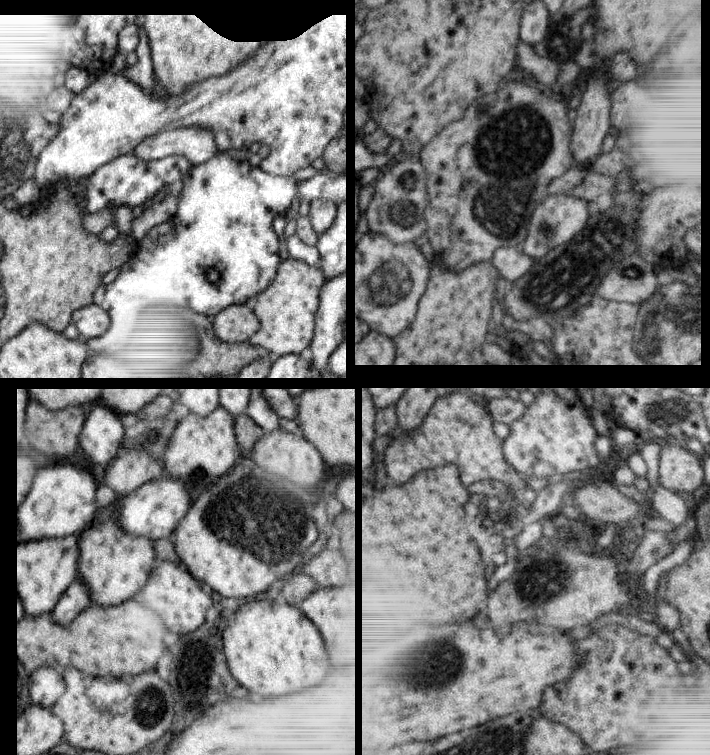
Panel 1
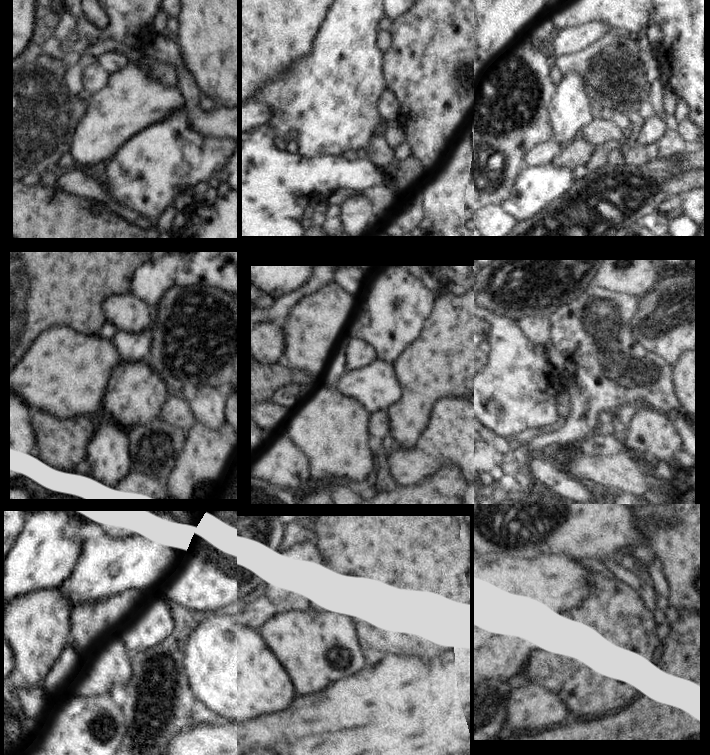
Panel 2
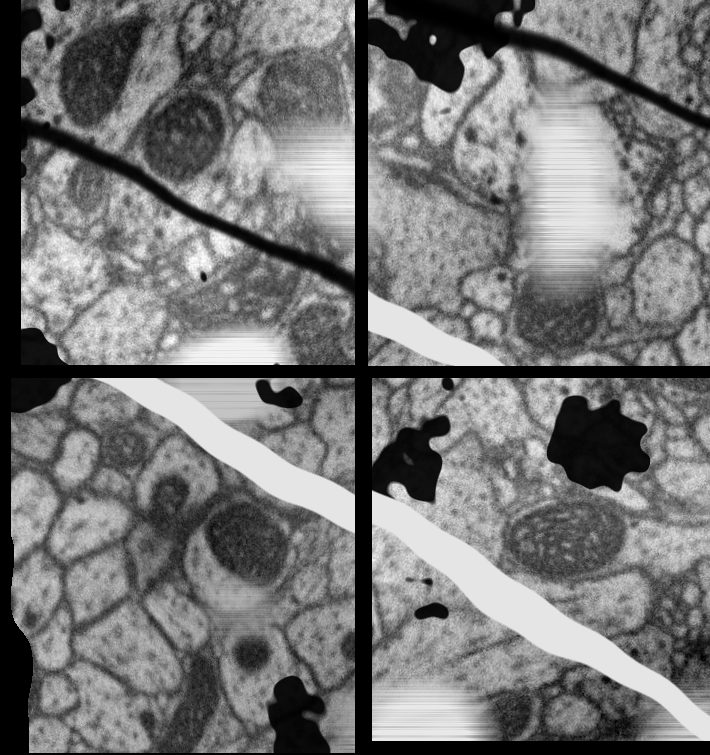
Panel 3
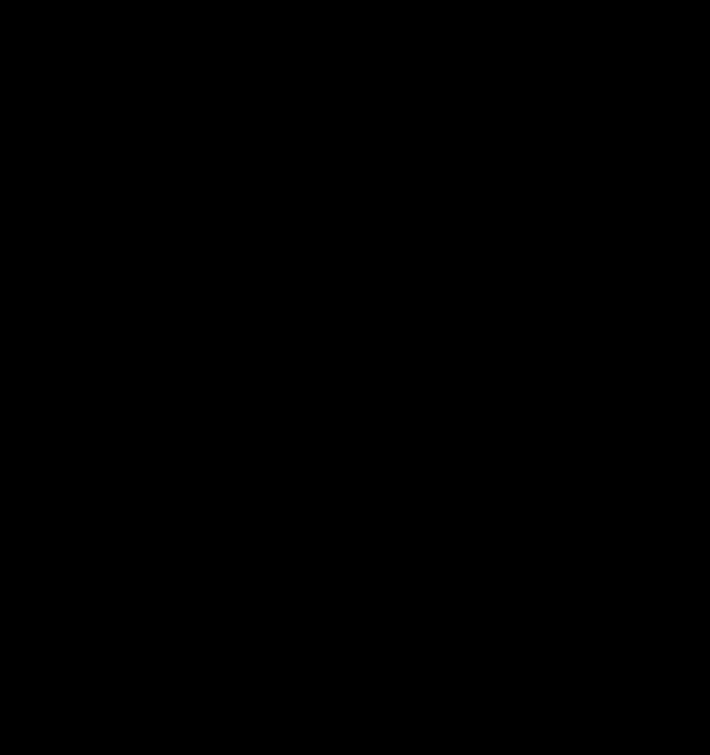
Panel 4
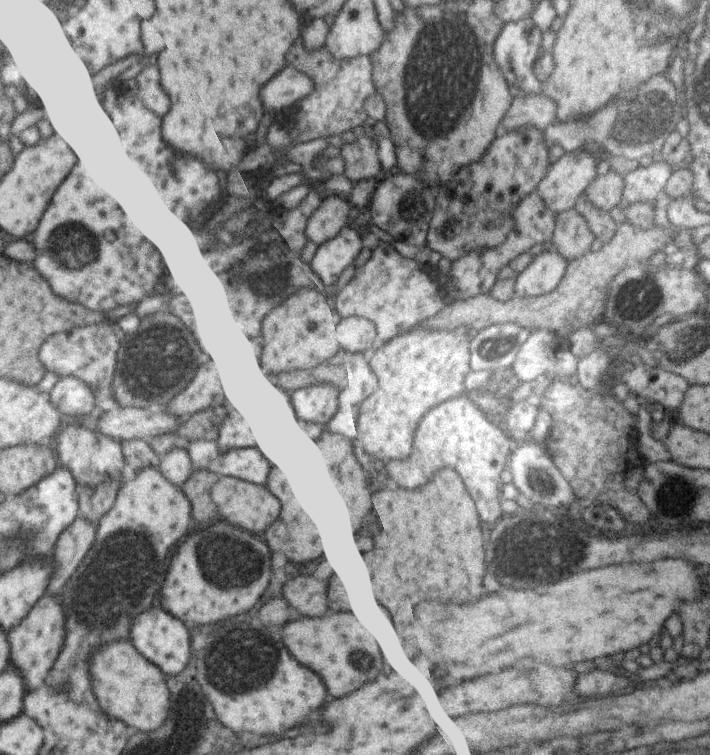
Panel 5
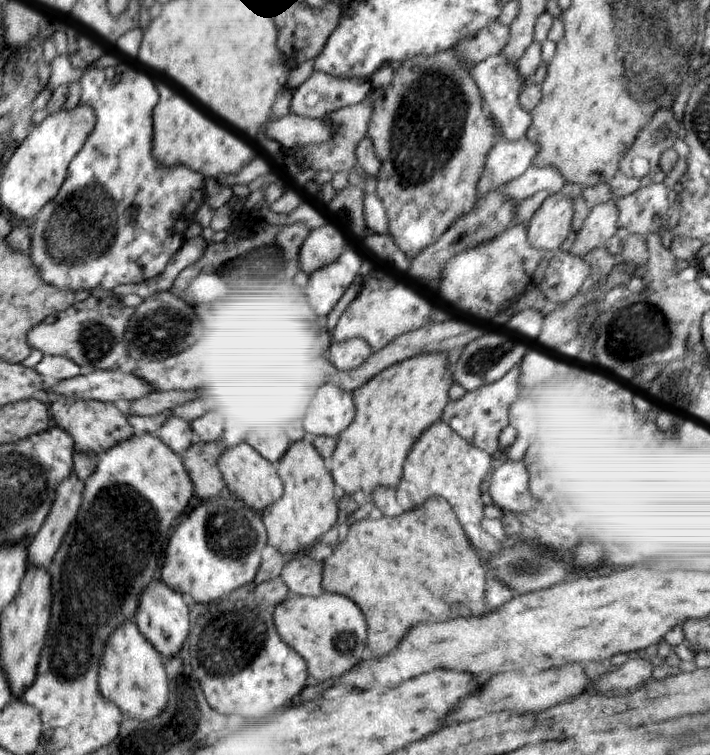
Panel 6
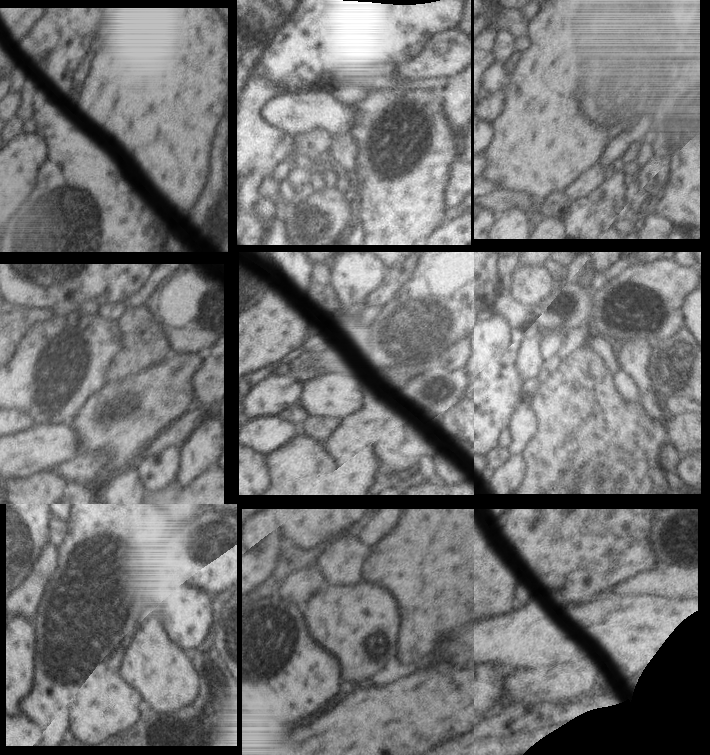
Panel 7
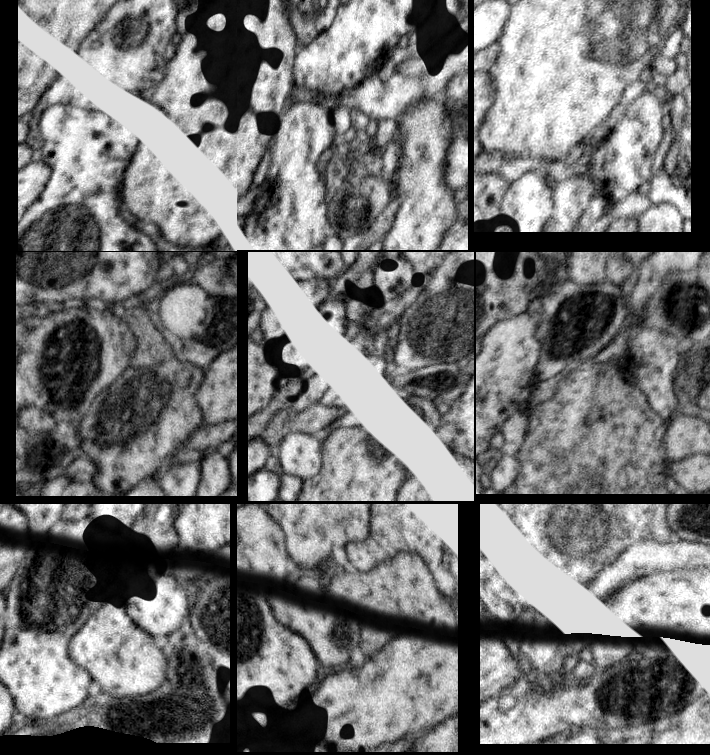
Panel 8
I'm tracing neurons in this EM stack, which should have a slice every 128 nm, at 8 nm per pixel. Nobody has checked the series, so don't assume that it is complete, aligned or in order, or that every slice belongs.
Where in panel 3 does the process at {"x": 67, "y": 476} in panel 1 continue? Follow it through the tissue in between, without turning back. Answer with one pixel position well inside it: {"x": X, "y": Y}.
{"x": 35, "y": 498}

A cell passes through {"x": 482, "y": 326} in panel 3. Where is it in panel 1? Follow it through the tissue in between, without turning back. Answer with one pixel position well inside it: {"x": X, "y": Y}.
{"x": 224, "y": 221}

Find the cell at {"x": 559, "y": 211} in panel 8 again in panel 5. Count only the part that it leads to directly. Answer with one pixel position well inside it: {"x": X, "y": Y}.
{"x": 606, "y": 192}

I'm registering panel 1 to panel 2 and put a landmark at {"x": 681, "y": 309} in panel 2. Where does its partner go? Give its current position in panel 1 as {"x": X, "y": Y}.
{"x": 689, "y": 325}

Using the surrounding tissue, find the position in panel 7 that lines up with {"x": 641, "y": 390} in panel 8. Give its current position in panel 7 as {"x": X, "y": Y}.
{"x": 624, "y": 390}

